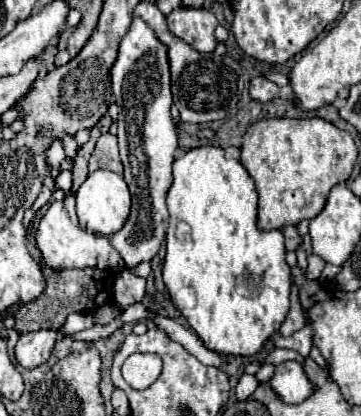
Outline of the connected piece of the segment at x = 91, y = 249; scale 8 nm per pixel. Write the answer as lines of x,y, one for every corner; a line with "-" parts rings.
54,201
46,215
42,217
36,233
36,243
38,249
42,251
42,257
46,265
52,269
86,269
86,267
98,267
98,269
108,269
108,271
122,271
124,263
120,255
110,247
110,241
106,237
94,235
86,229
80,229
72,219
68,217
68,211
64,207
64,201

